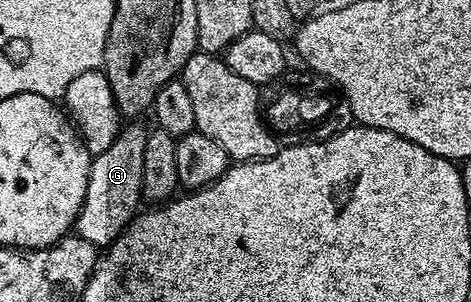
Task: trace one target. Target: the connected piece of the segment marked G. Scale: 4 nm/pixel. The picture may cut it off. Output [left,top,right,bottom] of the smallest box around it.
[75,124,148,247]

